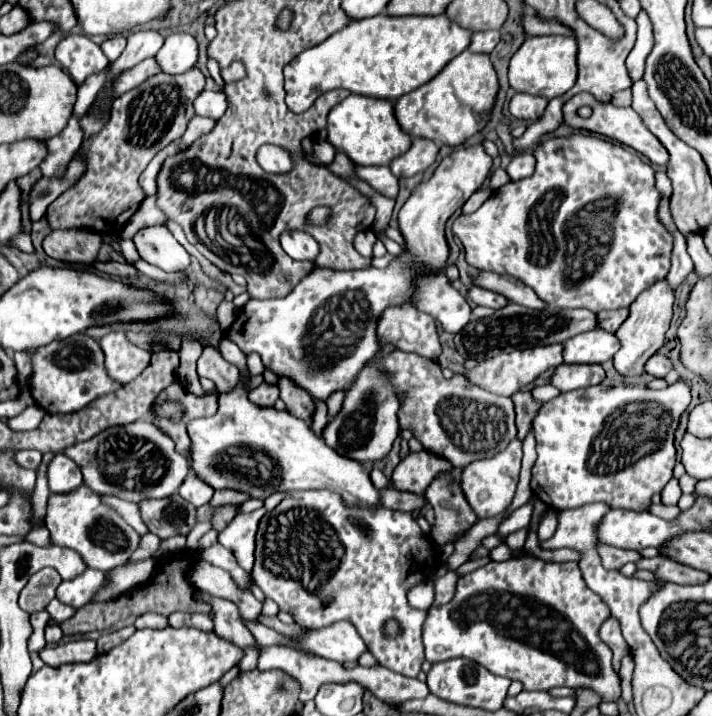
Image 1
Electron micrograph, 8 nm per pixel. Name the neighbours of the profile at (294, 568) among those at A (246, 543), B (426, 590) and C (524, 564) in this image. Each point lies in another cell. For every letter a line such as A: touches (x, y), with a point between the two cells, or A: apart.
A: touches (255, 541)
B: touches (408, 600)
C: touches (421, 636)

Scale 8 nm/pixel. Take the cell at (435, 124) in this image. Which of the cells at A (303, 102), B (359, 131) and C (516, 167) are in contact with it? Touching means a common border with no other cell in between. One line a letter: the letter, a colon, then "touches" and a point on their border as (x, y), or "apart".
A: touches (434, 76)
B: touches (399, 123)
C: apart

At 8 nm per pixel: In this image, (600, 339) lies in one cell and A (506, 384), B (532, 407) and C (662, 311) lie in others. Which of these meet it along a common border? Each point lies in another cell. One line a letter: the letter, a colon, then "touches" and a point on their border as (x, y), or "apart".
A: touches (562, 353)
B: apart
C: touches (620, 344)

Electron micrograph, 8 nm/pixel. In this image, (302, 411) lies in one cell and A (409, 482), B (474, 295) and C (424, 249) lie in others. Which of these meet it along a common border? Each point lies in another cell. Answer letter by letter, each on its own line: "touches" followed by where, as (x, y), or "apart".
A: apart
B: apart
C: touches (298, 386)

